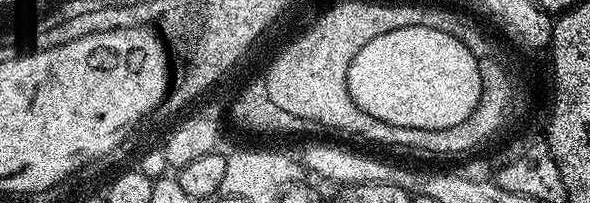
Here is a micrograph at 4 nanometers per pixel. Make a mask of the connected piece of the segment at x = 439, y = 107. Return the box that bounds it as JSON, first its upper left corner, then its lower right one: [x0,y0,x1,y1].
[347,26,482,130]

